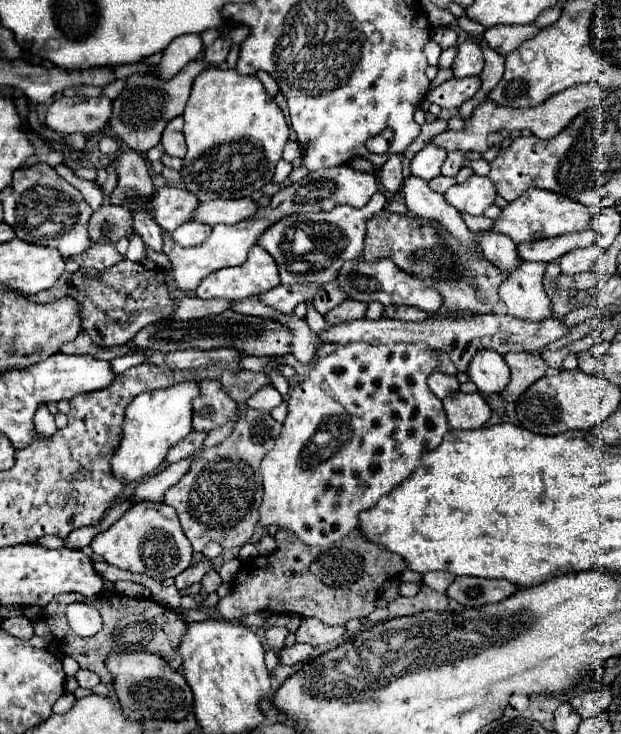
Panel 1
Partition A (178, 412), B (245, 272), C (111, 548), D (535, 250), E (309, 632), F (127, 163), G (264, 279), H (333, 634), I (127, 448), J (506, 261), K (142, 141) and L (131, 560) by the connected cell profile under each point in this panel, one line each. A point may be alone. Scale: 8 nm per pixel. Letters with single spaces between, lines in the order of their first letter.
A I
B G
C L
D
E H
F
J
K

